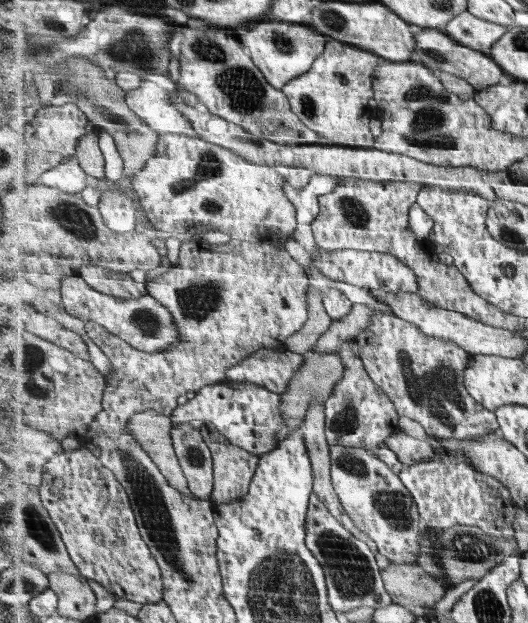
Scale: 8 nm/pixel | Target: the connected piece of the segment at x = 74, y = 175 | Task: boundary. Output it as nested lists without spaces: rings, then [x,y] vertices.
[[[77,155],[66,159],[41,176],[40,183],[55,187],[69,194],[79,194],[86,187],[86,175],[89,173],[81,166]]]

